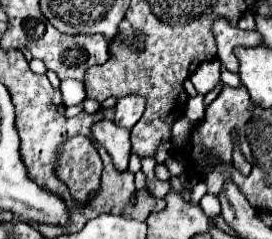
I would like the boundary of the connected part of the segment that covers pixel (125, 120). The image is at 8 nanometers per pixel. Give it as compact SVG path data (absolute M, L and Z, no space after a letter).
M127 94L115 104L115 124L123 128L133 128L137 120L143 116L145 98L139 94Z

